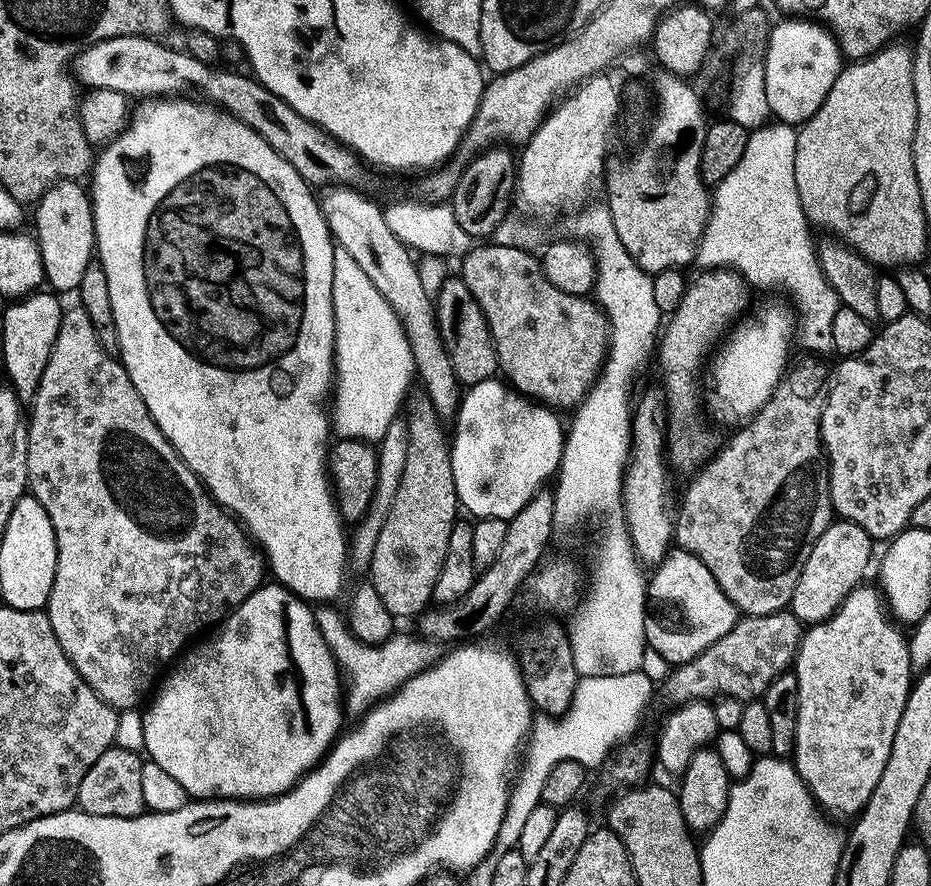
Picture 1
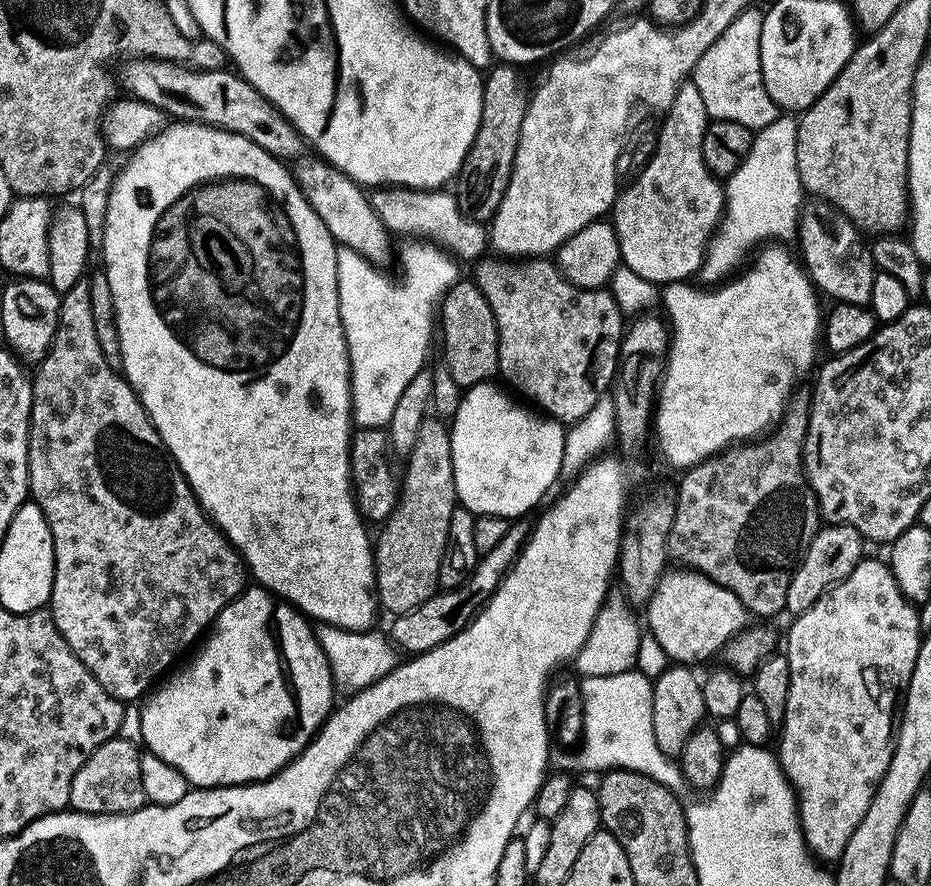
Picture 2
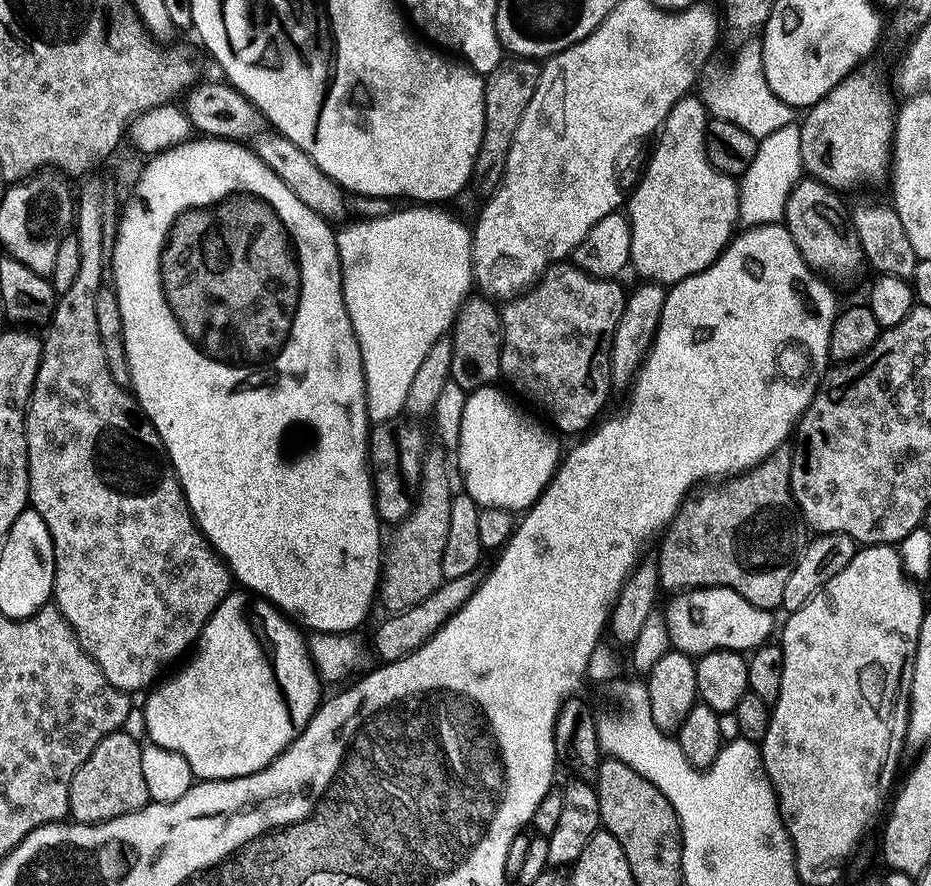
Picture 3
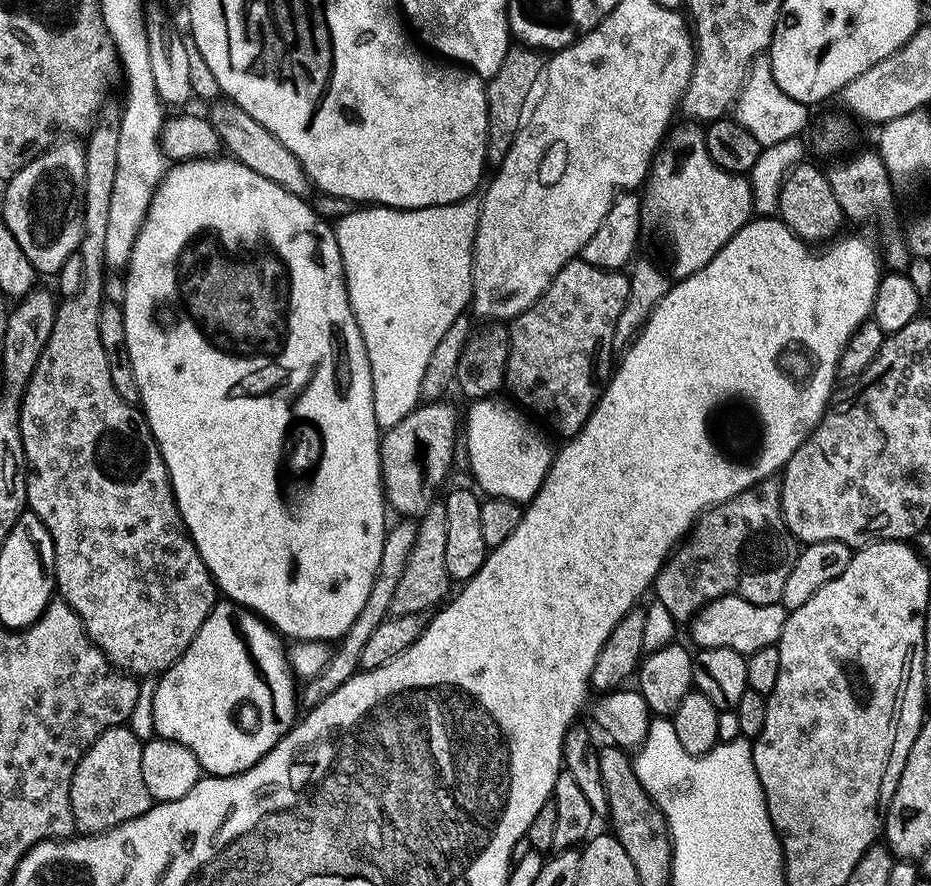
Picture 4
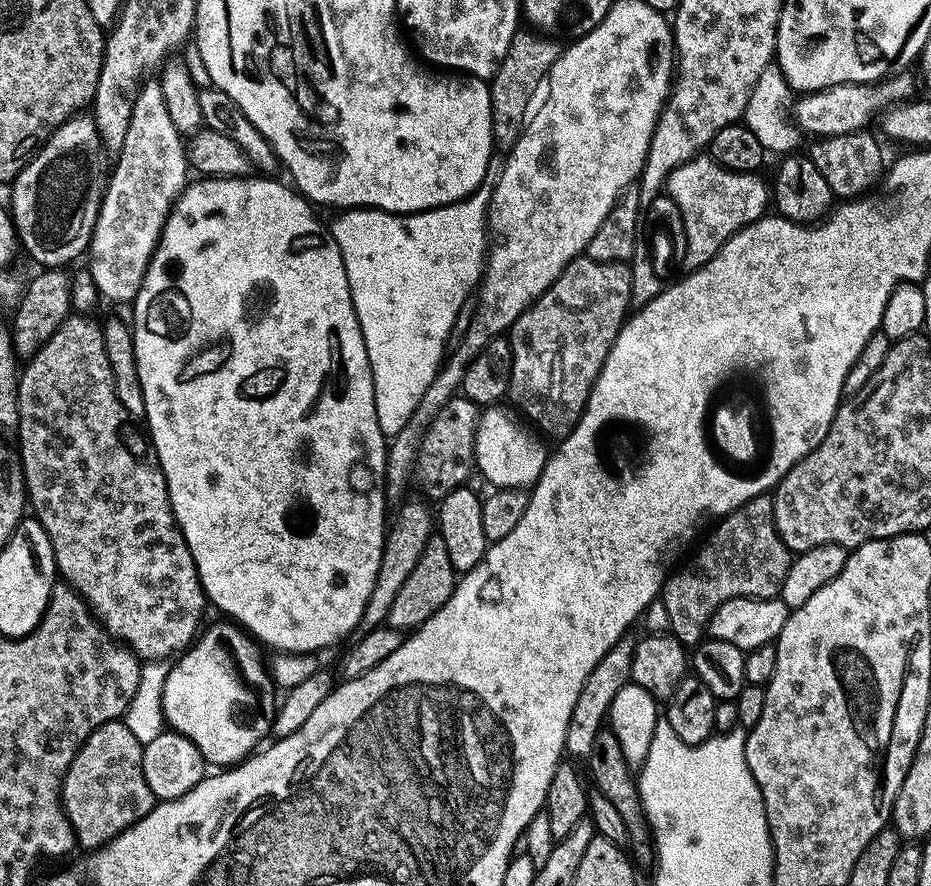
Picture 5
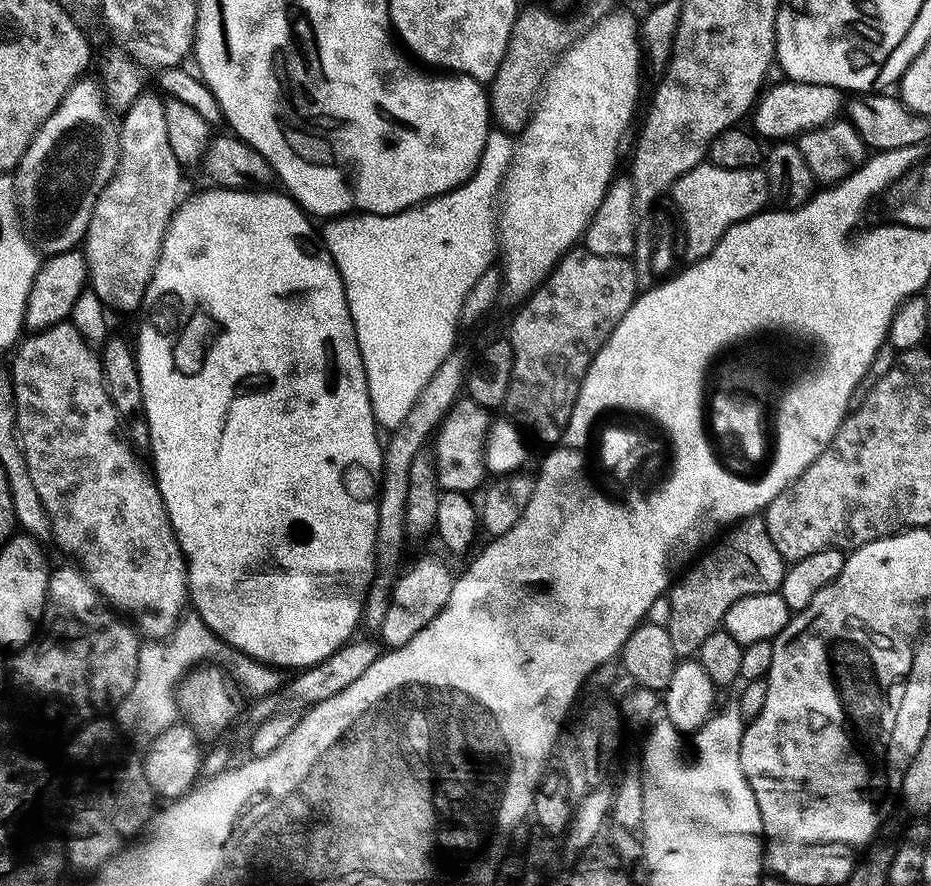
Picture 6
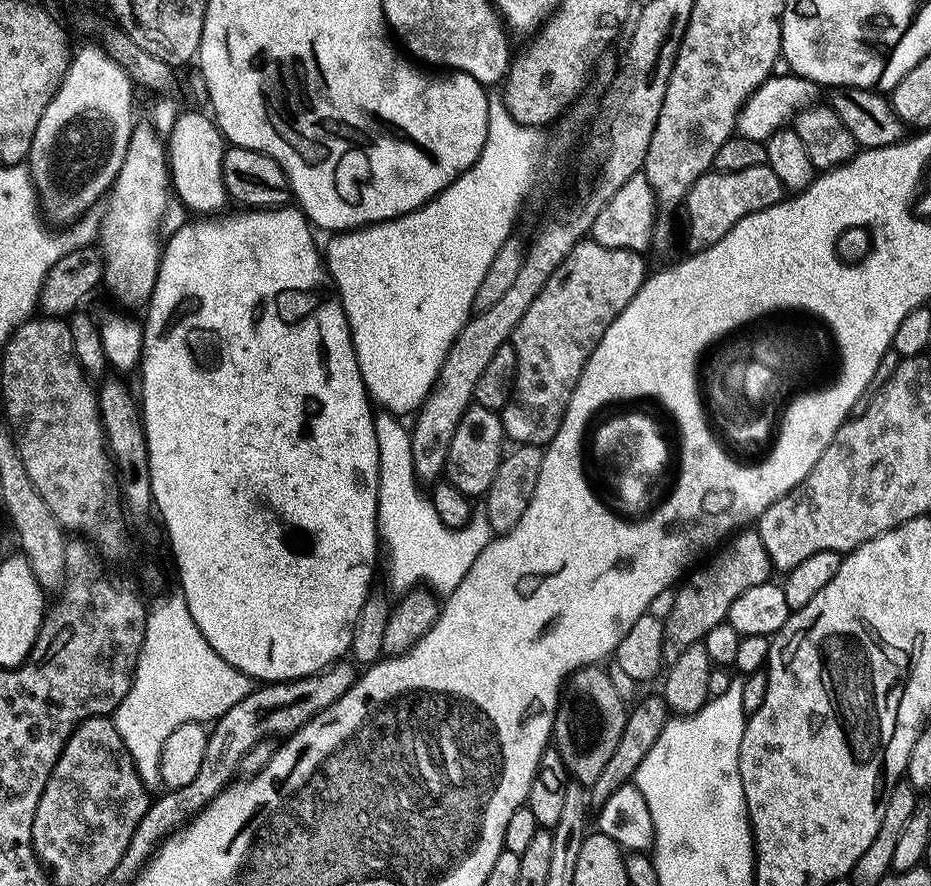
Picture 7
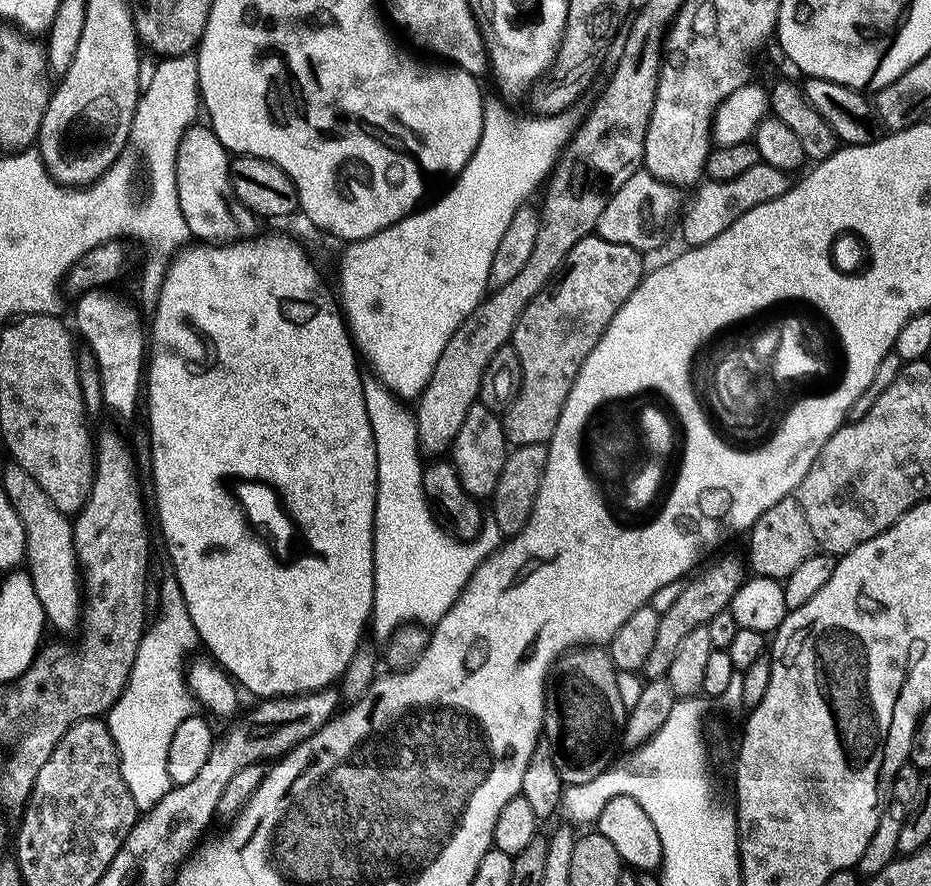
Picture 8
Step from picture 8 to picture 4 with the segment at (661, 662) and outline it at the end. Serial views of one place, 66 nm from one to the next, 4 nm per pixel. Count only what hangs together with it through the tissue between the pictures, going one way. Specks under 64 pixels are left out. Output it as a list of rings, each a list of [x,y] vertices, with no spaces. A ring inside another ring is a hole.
[[[761,480],[756,487],[747,488],[733,500],[717,504],[700,516],[683,543],[660,567],[654,596],[666,606],[671,619],[684,622],[691,621],[705,604],[719,596],[737,596],[751,604],[778,604],[800,549],[784,521],[780,480]]]

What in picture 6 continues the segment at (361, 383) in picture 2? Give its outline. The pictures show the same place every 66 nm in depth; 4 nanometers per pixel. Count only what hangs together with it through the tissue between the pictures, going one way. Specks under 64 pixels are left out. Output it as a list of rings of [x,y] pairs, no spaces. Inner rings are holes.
[[[499,130],[489,131],[486,138],[486,146],[484,153],[480,155],[480,162],[476,167],[476,173],[461,184],[459,188],[448,192],[444,196],[436,196],[432,200],[426,200],[422,204],[417,204],[414,208],[408,208],[404,212],[395,212],[389,216],[379,216],[373,212],[361,212],[359,214],[345,214],[339,218],[328,218],[322,224],[322,239],[324,247],[328,253],[334,258],[334,262],[338,266],[338,274],[344,283],[346,290],[346,302],[350,310],[350,318],[354,322],[354,330],[358,338],[358,350],[362,354],[362,362],[366,370],[366,382],[368,383],[368,393],[370,394],[370,406],[372,413],[376,419],[377,425],[381,429],[393,430],[400,423],[405,421],[406,414],[414,407],[414,402],[418,400],[418,396],[422,393],[423,387],[434,375],[434,370],[438,370],[438,366],[442,366],[442,362],[454,350],[452,344],[456,340],[456,330],[461,327],[459,312],[462,310],[462,302],[466,299],[466,294],[470,288],[474,286],[474,282],[482,277],[487,268],[493,267],[494,259],[498,256],[498,197],[501,195],[504,180],[507,176],[510,165],[514,157],[514,140],[507,132]]]

